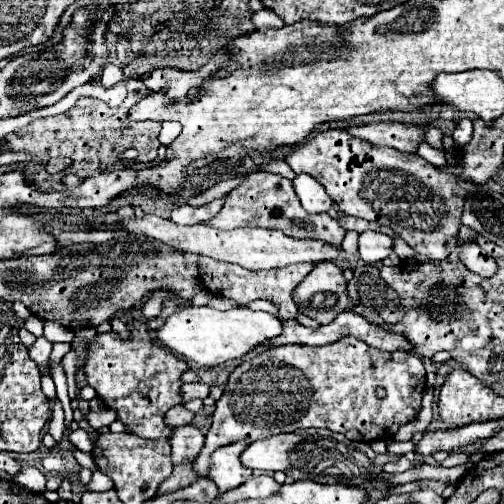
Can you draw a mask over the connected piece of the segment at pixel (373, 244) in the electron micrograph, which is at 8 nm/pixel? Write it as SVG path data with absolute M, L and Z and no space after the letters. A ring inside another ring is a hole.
M366 230L358 238L358 256L366 264L374 264L384 260L392 252L392 238L380 232Z

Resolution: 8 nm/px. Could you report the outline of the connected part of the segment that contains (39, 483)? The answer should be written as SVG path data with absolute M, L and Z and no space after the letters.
M24 466L20 470L20 474L16 474L16 478L12 478L12 482L26 488L28 492L36 492L36 494L42 494L46 490L46 476L34 466Z

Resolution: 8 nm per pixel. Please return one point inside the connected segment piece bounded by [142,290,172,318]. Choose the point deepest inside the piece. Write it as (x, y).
(152, 308)

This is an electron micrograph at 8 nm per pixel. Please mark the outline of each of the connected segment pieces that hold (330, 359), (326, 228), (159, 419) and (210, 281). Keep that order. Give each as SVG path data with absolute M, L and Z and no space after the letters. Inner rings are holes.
M344 336L326 346L306 346L306 344L286 344L272 346L258 354L252 360L244 360L228 378L224 386L222 398L216 402L214 422L206 434L206 442L202 452L196 458L196 472L204 478L208 470L210 454L226 444L238 440L260 440L270 438L282 432L294 432L298 428L328 428L332 432L340 432L346 438L354 438L360 442L372 442L376 438L392 438L392 434L416 420L422 404L422 394L426 388L426 370L422 360L406 350L382 352L366 342L356 340L354 336ZM384 386L386 396L378 398L376 390Z
M270 172L248 174L246 180L226 196L226 204L222 206L222 210L204 224L210 224L220 230L234 230L240 226L276 228L290 238L312 238L312 240L322 240L334 246L340 246L346 234L346 230L338 224L338 220L330 218L328 214L308 214L300 206L300 200L296 198L292 182L288 178L282 178L280 174L270 174Z
M132 320L128 322L128 328L132 334L130 340L120 340L114 332L106 332L98 334L90 342L84 364L86 380L106 402L106 406L118 412L118 420L122 420L130 432L150 440L168 440L172 428L164 424L164 414L172 406L182 404L180 376L189 366L172 350L156 344L150 338L148 326L144 322Z
M200 256L198 260L198 280L204 286L204 290L210 290L216 296L234 300L236 304L248 304L254 300L270 300L276 308L278 308L278 318L280 322L292 320L298 314L298 308L294 304L292 298L292 290L296 288L296 284L302 282L302 278L308 276L308 272L312 272L316 264L310 262L300 262L300 264L292 264L292 266L284 266L278 270L246 270L238 264L228 264L228 262L218 262L206 256Z

